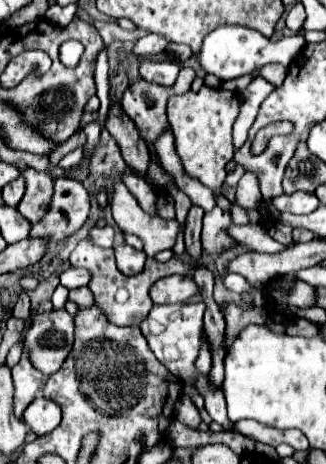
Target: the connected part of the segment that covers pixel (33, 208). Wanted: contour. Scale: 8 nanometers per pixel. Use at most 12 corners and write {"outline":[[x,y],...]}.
{"outline":[[23,167],[25,195],[17,211],[37,223],[49,201],[49,171]]}

